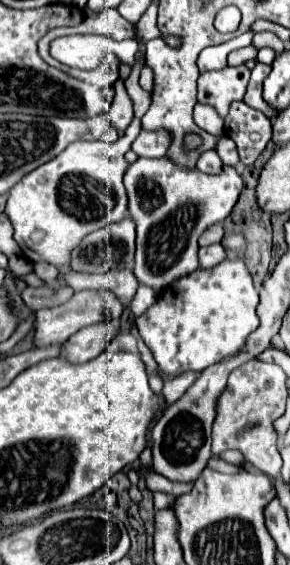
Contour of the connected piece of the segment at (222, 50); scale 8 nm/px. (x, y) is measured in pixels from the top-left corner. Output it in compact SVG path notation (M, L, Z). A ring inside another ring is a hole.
M246 31L244 35L236 37L236 39L230 39L218 47L206 47L200 57L198 57L198 69L204 73L204 71L214 71L214 69L224 69L226 67L226 57L230 51L234 49L240 49L240 47L248 47L252 43L252 37L254 33Z

